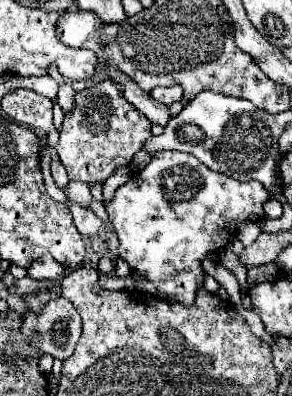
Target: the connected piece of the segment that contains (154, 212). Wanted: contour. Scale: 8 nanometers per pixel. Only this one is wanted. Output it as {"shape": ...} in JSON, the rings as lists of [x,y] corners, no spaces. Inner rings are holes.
{"shape":[[[162,150],[152,156],[144,170],[132,174],[130,180],[116,190],[114,200],[106,202],[104,206],[120,240],[118,248],[120,258],[124,258],[134,272],[146,276],[164,298],[178,302],[182,306],[190,306],[194,304],[196,292],[204,286],[206,272],[202,268],[202,260],[214,250],[224,248],[236,236],[236,230],[242,222],[262,220],[264,218],[262,204],[268,198],[270,196],[264,190],[264,186],[254,180],[238,182],[230,176],[212,172],[196,158],[192,158],[190,164],[190,160],[186,160],[184,154]]]}

